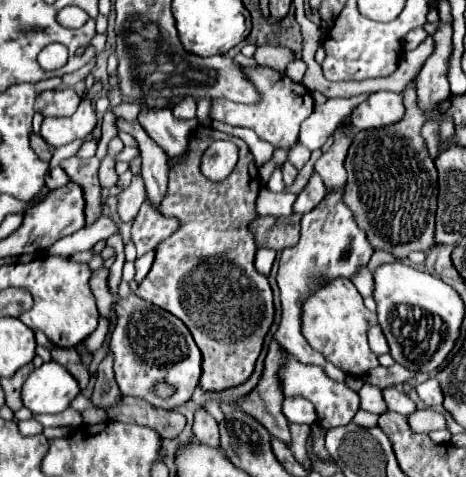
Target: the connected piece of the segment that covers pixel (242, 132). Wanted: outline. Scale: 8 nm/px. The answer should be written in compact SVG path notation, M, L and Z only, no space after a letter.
M212 121L212 127L216 131L222 131L222 133L228 133L228 135L240 137L248 145L250 153L254 155L254 163L258 168L262 166L262 162L268 162L272 158L273 152L276 149L268 142L260 139L252 129L232 127L232 125L226 125L226 123L220 123L220 121Z

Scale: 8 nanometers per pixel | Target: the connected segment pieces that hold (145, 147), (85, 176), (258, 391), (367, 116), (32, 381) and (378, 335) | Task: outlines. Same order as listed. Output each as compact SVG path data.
M116 117L116 127L118 127L118 131L130 133L138 141L140 155L142 155L142 177L146 183L146 195L148 195L148 201L152 203L152 207L156 211L160 211L160 203L162 203L162 199L166 195L166 187L168 187L168 159L166 159L164 151L160 147L156 147L156 143L152 143L152 139L140 127L138 121L126 121L126 119Z
M78 155L64 159L60 167L68 173L72 181L76 181L84 189L86 197L86 225L92 225L102 215L100 205L100 181L98 181L98 157L80 159Z
M272 341L268 357L264 359L264 371L258 385L248 395L240 397L238 405L242 407L244 413L258 419L270 431L270 435L274 435L284 443L290 443L288 419L282 413L284 395L280 391L280 381L276 379L276 371L282 363L280 351L282 347L276 341Z
M376 91L360 103L352 113L352 125L356 129L372 129L384 127L400 121L404 115L404 103L400 93L392 91Z
M54 361L34 369L22 389L22 401L32 413L62 413L76 395L80 395L80 385Z
M379 325L372 326L368 330L367 337L370 349L372 349L376 355L388 353L388 343L386 343L386 338L382 335L382 329Z

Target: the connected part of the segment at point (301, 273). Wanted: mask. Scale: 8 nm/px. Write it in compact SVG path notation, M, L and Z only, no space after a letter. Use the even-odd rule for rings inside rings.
M344 187L342 189L328 189L324 199L308 213L302 215L300 219L300 239L294 247L288 247L280 255L278 263L278 289L280 289L280 303L282 303L282 319L278 325L278 331L274 333L274 339L288 349L292 355L298 355L302 363L316 363L326 369L326 373L332 379L344 381L346 373L328 363L318 351L314 351L304 335L300 333L300 317L302 317L302 303L320 287L328 285L330 279L346 277L352 279L368 261L370 255L374 253L364 231L356 227L356 219L352 211L346 207L344 199Z

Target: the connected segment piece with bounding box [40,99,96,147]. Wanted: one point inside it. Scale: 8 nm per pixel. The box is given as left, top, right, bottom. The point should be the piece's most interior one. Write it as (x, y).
(56, 132)

